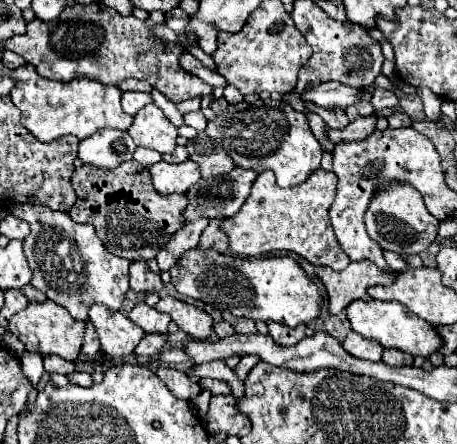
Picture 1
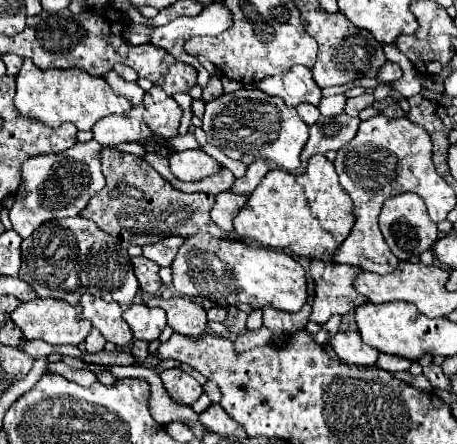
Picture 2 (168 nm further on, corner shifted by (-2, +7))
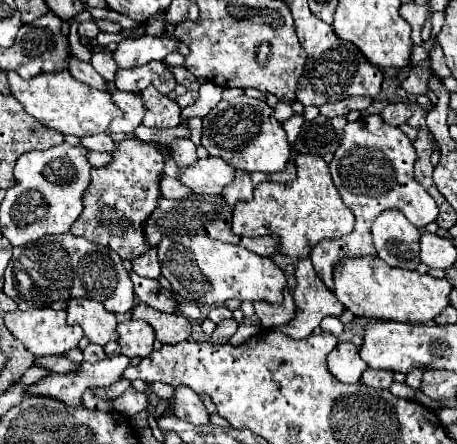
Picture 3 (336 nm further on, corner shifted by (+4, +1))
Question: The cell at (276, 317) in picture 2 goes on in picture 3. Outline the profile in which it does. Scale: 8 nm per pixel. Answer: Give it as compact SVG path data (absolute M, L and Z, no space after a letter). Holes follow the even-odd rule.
M284 289L284 301L280 305L256 301L254 309L256 309L256 315L258 315L260 323L266 329L274 329L278 325L284 325L292 319L292 315L296 315L296 305L294 305L294 299L292 299L292 293L289 289Z

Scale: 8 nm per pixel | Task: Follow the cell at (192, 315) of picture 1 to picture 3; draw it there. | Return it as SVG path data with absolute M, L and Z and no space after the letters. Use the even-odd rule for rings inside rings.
M144 303L132 309L132 319L140 319L148 323L154 329L156 339L160 343L174 345L174 343L186 341L190 335L190 321L186 317L176 315L176 313L162 313Z

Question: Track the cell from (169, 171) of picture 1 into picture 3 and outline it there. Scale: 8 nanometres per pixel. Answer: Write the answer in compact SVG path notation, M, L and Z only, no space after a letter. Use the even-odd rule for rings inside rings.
M220 157L198 159L194 165L180 169L180 183L200 195L222 195L234 179L234 167Z

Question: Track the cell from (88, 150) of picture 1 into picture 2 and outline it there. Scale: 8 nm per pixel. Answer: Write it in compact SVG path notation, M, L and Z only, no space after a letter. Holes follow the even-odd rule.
M134 107L130 113L126 115L110 115L100 119L94 127L94 139L100 145L106 147L114 147L120 143L132 143L132 141L140 141L144 137L150 137L150 129L146 127L146 123L142 121L144 115L144 107Z

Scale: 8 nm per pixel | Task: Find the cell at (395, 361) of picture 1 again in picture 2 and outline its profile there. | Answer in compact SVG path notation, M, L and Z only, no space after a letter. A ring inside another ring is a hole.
M380 353L378 357L378 367L380 369L386 369L386 371L406 371L410 369L412 361L406 361L404 357L394 357L394 355L386 355L386 353Z

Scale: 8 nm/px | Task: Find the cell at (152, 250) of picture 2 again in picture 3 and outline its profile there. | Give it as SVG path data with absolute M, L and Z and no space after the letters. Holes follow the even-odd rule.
M152 247L148 253L144 253L140 259L132 261L132 269L140 277L148 279L158 279L160 277L160 263L156 257L156 247Z

